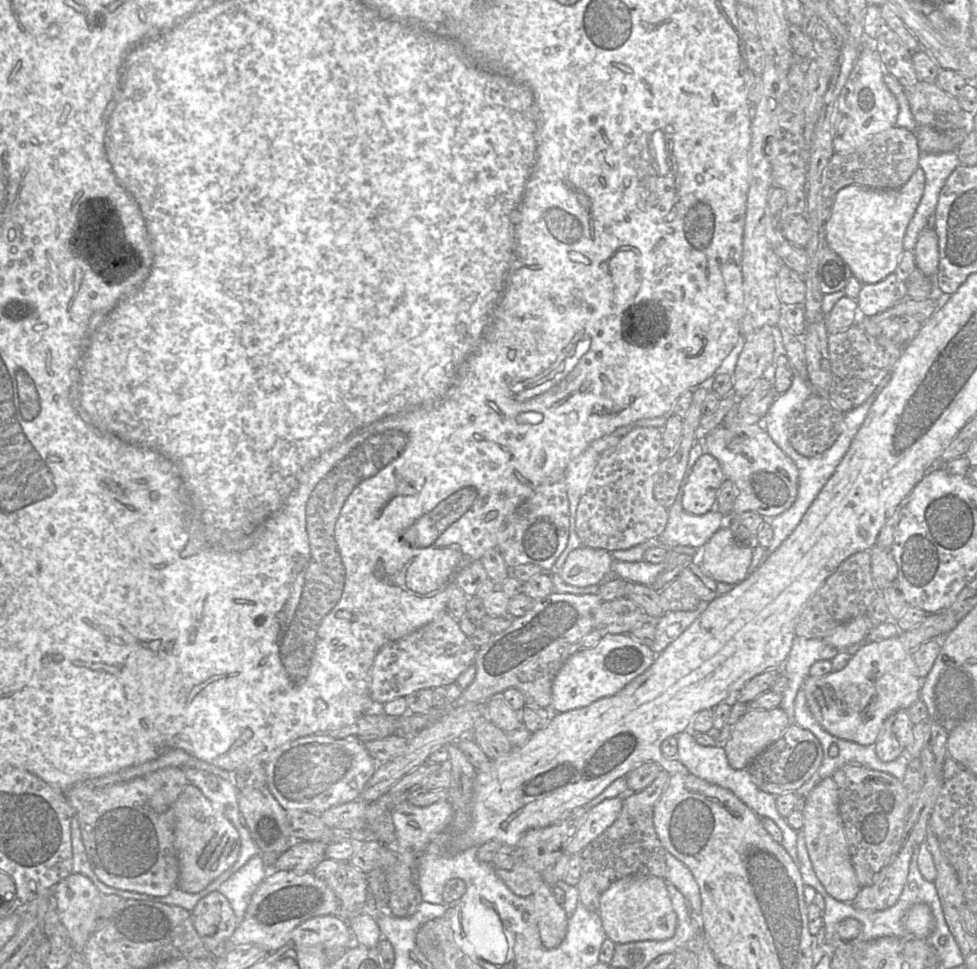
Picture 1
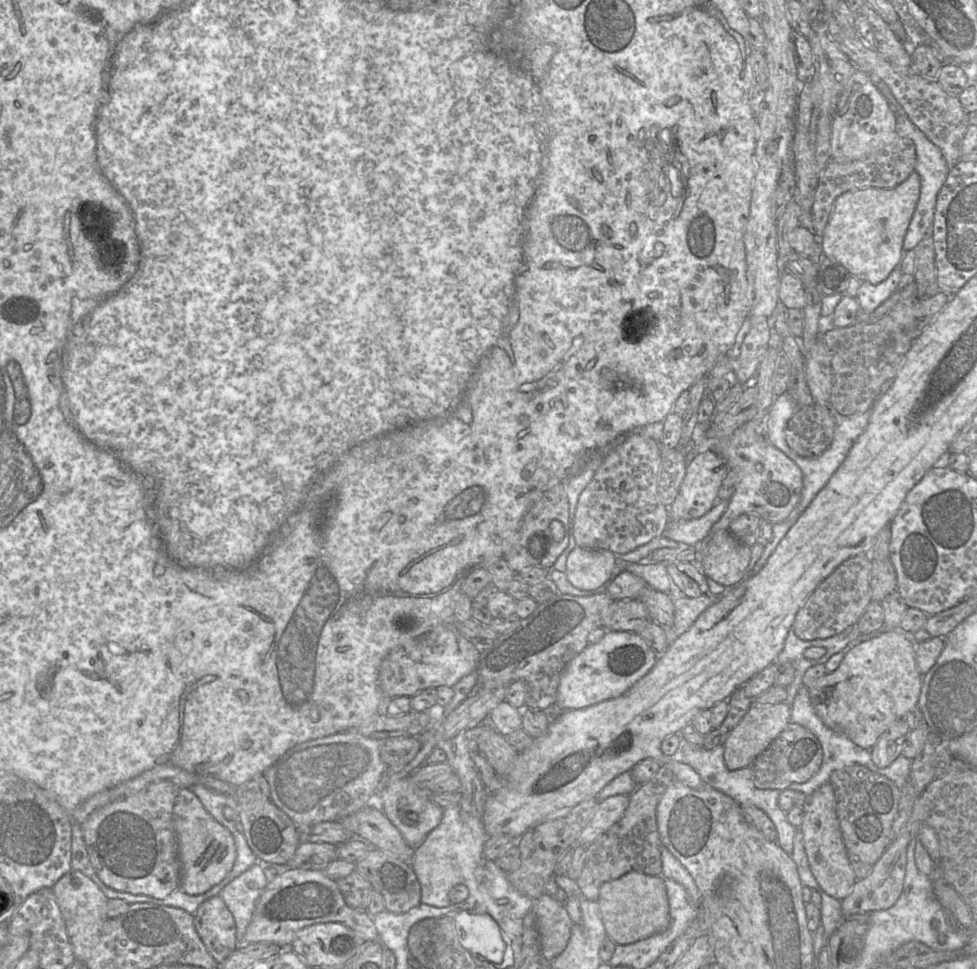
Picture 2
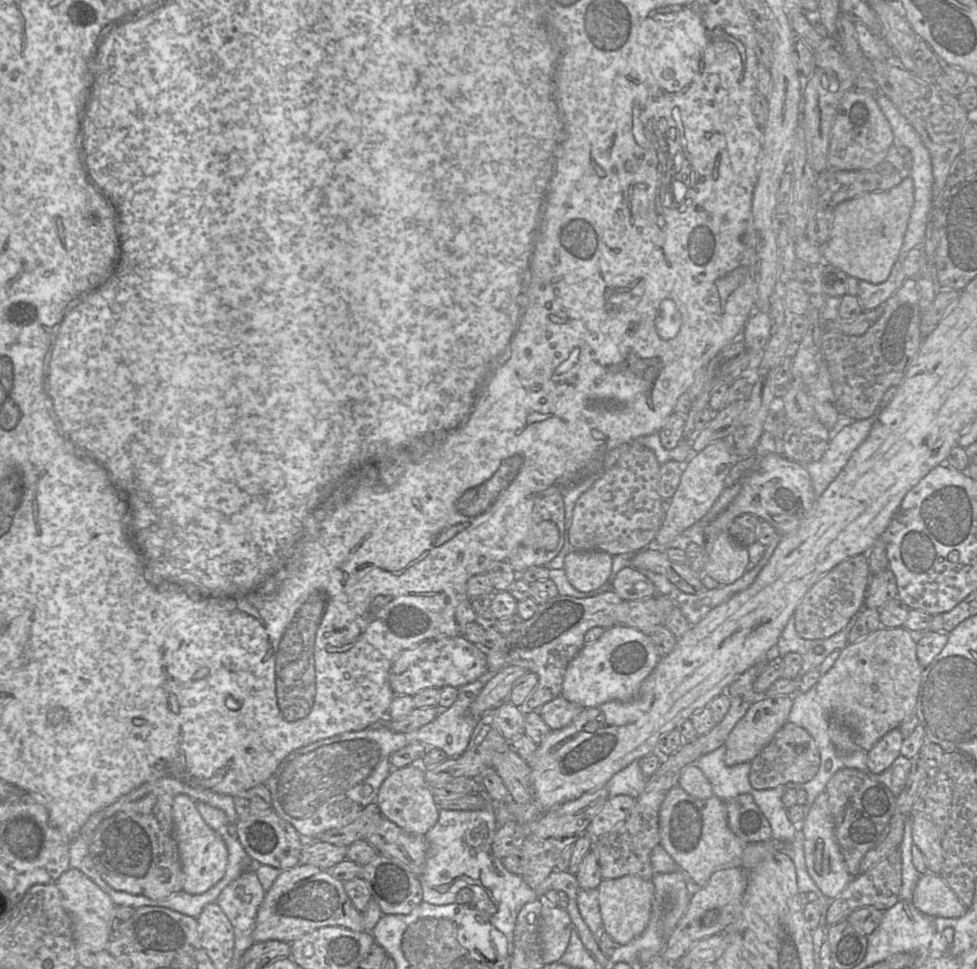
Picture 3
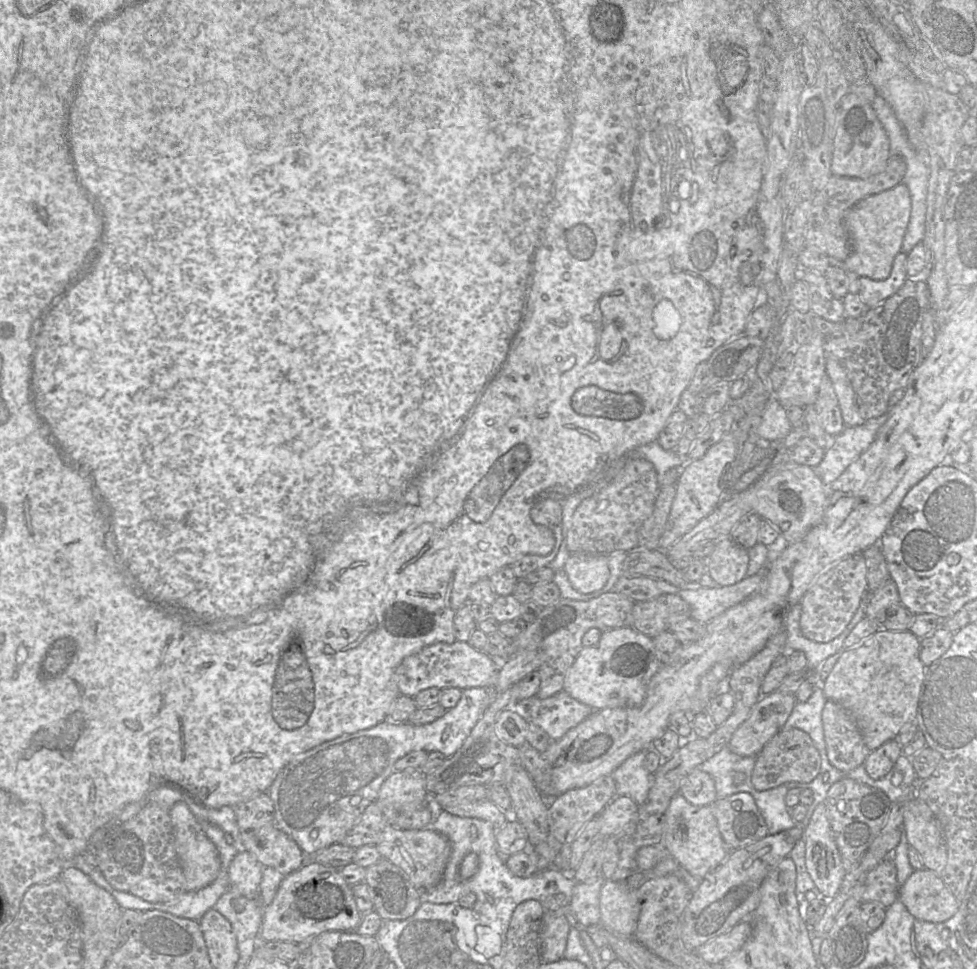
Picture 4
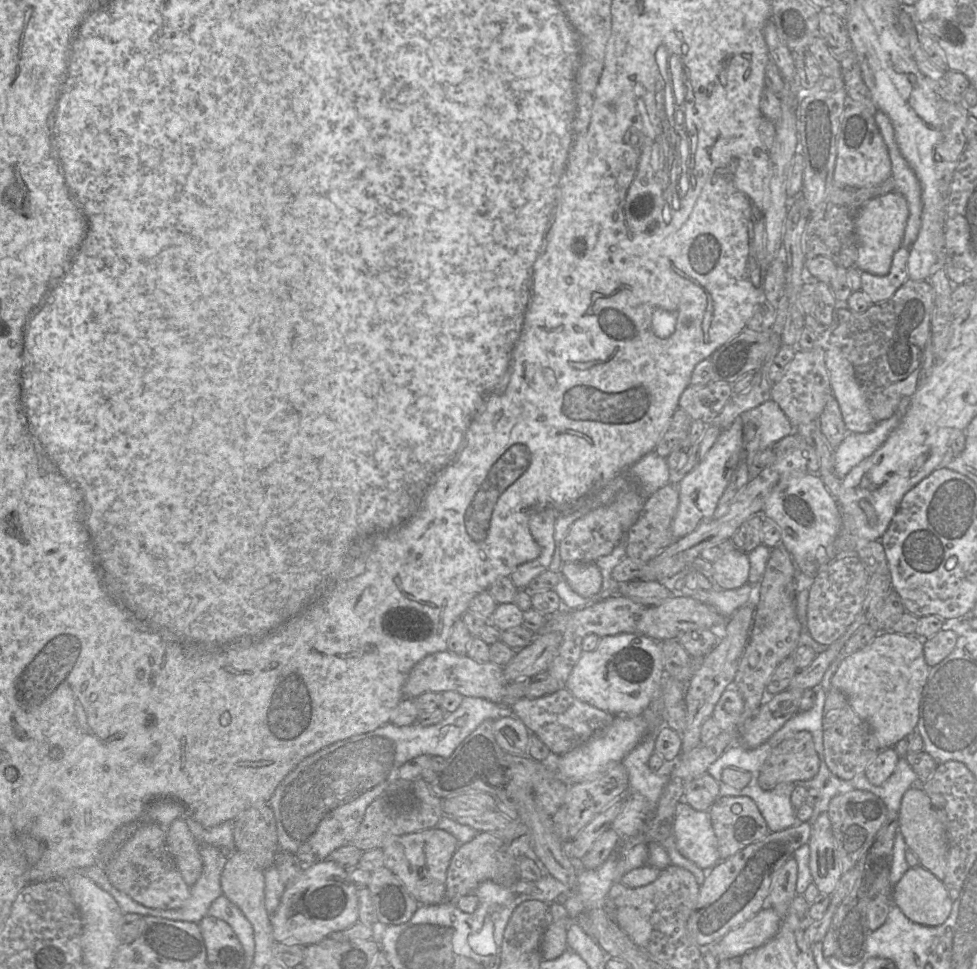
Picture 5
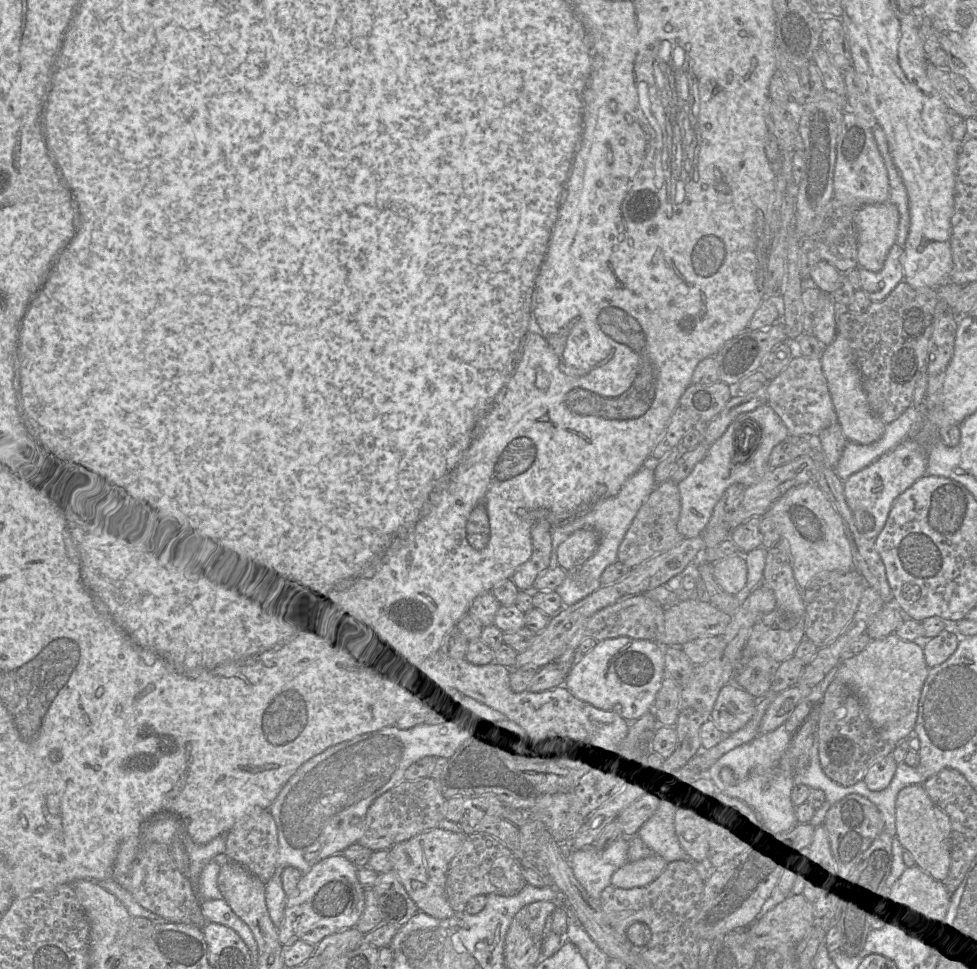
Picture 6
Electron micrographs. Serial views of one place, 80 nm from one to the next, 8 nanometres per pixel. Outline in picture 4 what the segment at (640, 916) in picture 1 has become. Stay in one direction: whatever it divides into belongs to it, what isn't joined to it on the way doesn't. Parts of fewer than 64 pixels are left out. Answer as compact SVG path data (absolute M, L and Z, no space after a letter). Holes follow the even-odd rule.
M606 880L600 891L600 924L620 936L633 936L640 902L626 882Z

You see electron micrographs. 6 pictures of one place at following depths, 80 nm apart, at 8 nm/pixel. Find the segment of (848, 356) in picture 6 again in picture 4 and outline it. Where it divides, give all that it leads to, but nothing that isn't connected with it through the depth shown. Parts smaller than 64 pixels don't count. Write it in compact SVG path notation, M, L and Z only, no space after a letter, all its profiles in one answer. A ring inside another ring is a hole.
M827 356L826 374L833 384L845 427L863 424L865 419L860 414L856 394L847 375L847 371L835 357Z

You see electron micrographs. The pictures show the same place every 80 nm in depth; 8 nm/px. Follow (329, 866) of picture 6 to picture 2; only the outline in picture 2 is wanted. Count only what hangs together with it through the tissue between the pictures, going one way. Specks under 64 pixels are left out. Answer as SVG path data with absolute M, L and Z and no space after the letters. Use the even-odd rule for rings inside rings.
M288 869L267 885L257 900L241 944L271 942L288 948L300 929L318 923L338 922L351 928L365 942L378 940L373 917L367 911L347 906L336 883L320 870Z

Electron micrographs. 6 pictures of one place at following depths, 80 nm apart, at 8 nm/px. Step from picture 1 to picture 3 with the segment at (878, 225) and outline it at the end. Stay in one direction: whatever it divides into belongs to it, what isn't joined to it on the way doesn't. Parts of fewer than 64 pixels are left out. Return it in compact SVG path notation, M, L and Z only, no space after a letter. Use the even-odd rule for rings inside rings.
M909 176L888 191L867 192L839 203L828 242L820 246L824 263L829 263L859 281L886 281L899 259L914 205L914 182Z

